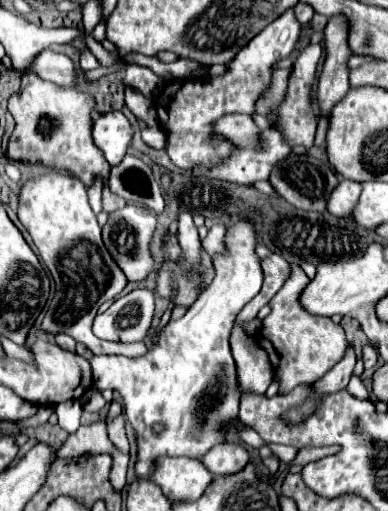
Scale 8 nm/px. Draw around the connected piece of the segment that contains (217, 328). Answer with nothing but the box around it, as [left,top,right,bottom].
[90,220,262,478]

